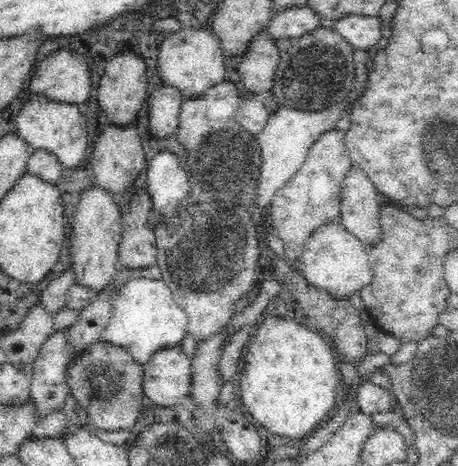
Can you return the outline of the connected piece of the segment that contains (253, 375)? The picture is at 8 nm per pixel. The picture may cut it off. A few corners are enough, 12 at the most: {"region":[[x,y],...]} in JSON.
{"region":[[264,315],[246,345],[244,407],[303,441],[335,410],[322,335]]}

